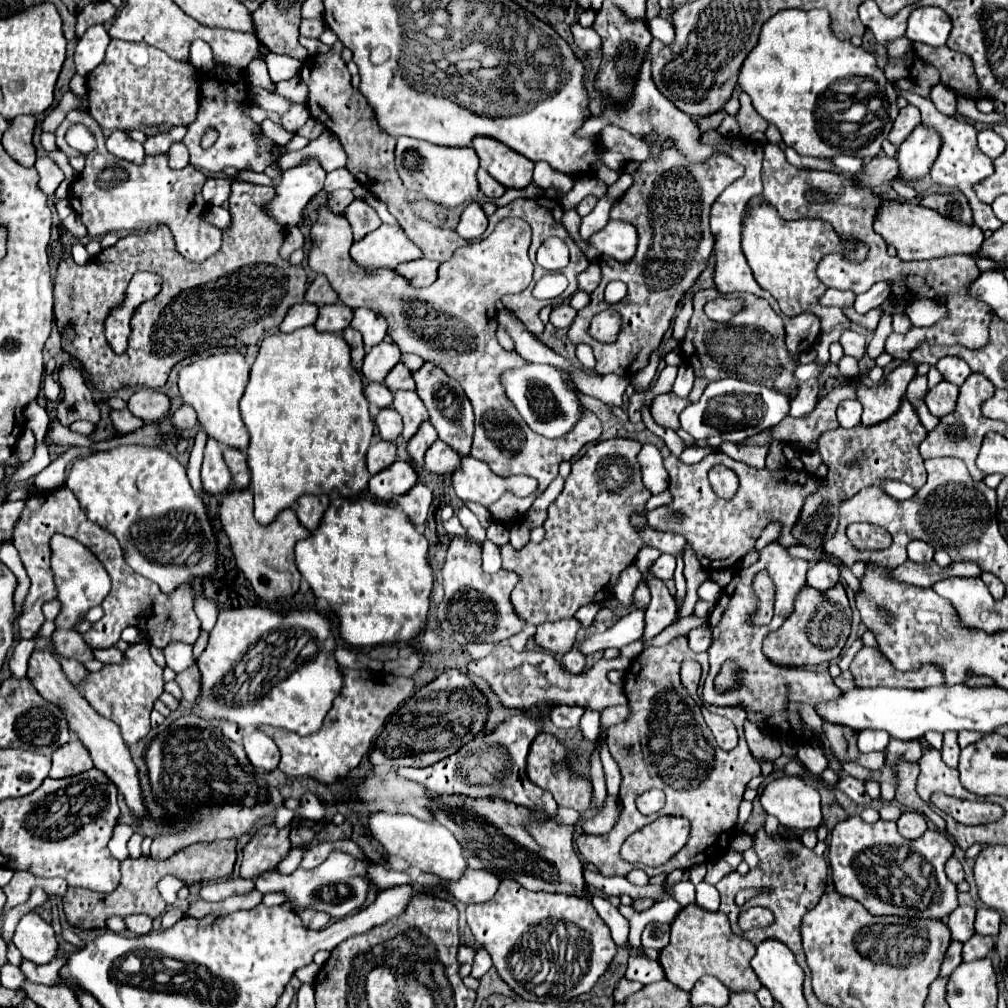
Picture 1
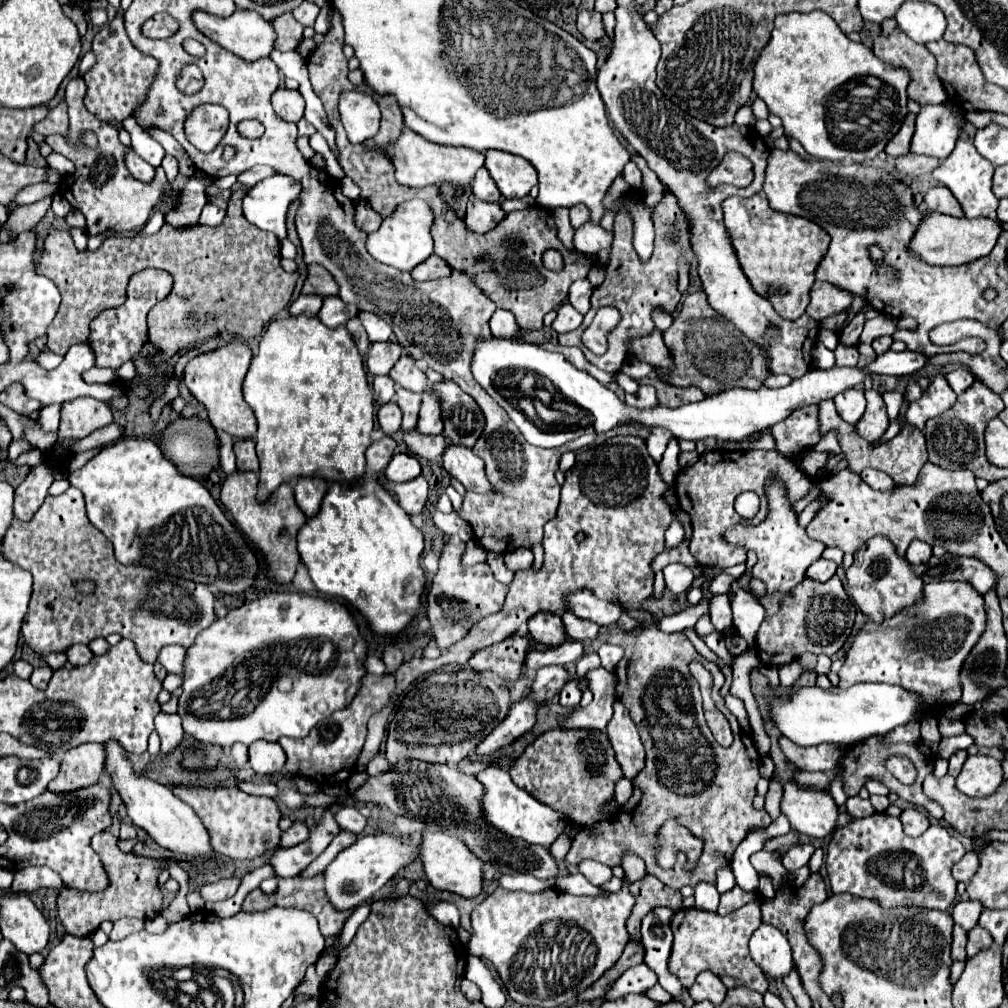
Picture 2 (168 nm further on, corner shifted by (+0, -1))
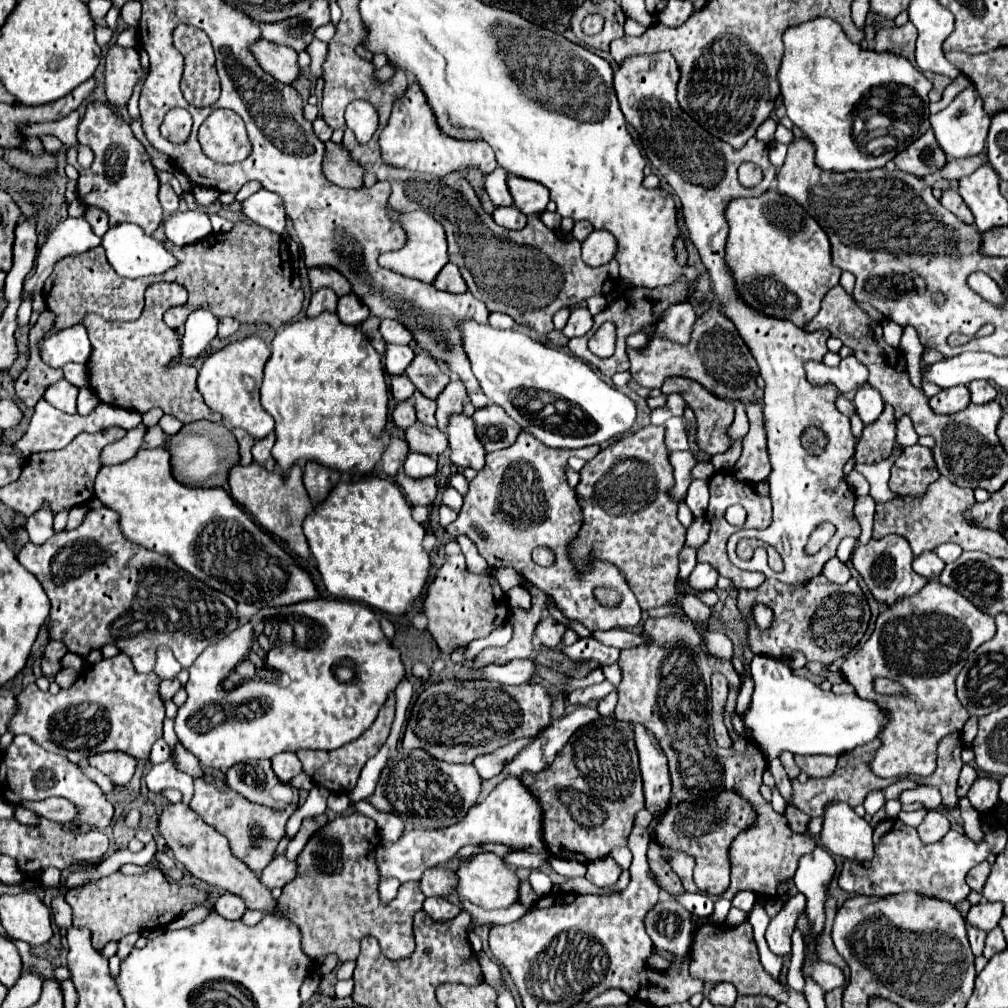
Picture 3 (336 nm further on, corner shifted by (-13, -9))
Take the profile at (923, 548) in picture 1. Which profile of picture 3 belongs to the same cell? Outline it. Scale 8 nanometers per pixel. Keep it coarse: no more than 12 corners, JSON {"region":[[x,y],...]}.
{"region":[[924,552],[912,562],[914,572],[936,578],[946,564],[936,552]]}

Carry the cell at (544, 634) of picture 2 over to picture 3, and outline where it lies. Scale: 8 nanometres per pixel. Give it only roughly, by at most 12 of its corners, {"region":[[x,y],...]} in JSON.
{"region":[[546,616],[536,636],[548,648],[558,648],[566,626]]}

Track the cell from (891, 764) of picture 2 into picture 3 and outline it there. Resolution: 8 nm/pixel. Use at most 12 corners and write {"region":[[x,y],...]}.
{"region":[[956,590],[886,608],[842,664],[860,698],[906,688],[872,760],[880,778],[930,776],[956,696],[994,616]]}

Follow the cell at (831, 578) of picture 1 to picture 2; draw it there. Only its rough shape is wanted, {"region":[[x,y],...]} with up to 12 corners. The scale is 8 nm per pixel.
{"region":[[825,558],[813,562],[807,576],[827,582],[837,570],[837,564]]}

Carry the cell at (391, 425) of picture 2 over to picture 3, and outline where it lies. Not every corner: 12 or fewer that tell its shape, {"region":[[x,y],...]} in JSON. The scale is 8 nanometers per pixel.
{"region":[[410,400],[394,408],[392,418],[398,428],[410,428],[416,422]]}

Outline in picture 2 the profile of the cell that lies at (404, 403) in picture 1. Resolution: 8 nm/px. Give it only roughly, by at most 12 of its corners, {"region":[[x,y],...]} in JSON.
{"region":[[397,386],[395,402],[403,412],[401,430],[417,426],[421,394]]}

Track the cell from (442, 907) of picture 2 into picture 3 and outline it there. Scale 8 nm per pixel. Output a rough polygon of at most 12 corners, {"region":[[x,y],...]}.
{"region":[[440,896],[426,898],[424,910],[432,920],[452,920],[460,906]]}

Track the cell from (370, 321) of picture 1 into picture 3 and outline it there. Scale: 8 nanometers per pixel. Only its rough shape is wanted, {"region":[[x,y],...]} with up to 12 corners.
{"region":[[382,320],[386,344],[408,344],[410,332],[396,320]]}

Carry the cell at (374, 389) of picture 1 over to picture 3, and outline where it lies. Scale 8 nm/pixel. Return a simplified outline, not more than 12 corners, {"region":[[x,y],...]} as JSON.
{"region":[[394,376],[390,390],[396,402],[410,400],[414,384],[408,376]]}

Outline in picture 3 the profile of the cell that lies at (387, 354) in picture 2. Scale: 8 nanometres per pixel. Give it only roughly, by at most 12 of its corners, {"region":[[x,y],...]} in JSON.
{"region":[[388,346],[384,366],[390,376],[404,374],[412,362],[410,346]]}

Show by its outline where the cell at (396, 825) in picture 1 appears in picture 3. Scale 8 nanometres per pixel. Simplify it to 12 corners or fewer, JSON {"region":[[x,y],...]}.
{"region":[[500,856],[460,858],[458,896],[492,910],[518,898]]}

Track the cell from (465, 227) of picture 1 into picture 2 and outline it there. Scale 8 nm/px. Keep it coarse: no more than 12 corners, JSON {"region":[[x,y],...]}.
{"region":[[467,202],[465,222],[473,232],[489,232],[503,218],[499,202]]}

